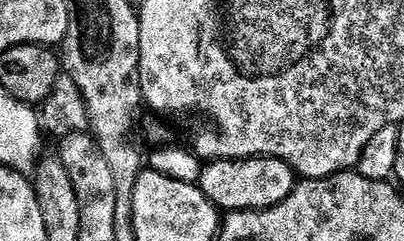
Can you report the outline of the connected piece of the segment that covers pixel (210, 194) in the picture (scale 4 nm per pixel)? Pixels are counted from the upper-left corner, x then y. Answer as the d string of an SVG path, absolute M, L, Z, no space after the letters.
M241 157L231 161L210 161L203 166L198 184L201 192L221 211L269 209L292 193L298 174L281 157Z

